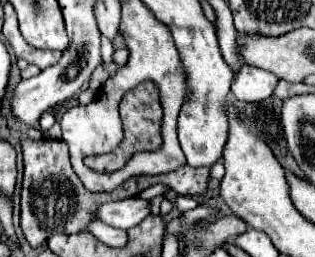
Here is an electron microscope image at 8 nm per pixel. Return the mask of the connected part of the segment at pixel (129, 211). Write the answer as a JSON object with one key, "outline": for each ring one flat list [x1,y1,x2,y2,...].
{"outline":[[133,196,127,200,107,202,107,204,99,206,97,220,107,222,109,226,115,226,115,228,129,230,129,228,137,226,149,214,151,214,151,202,143,200,139,196]]}

